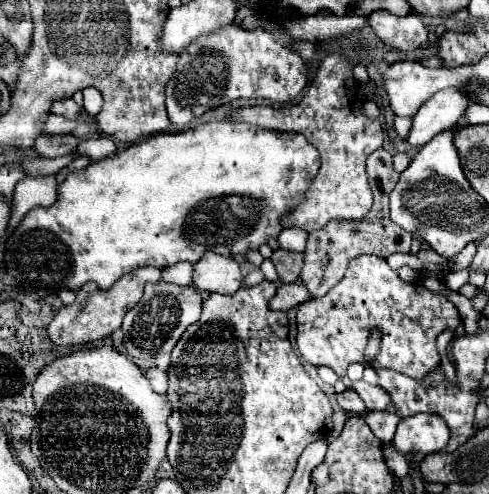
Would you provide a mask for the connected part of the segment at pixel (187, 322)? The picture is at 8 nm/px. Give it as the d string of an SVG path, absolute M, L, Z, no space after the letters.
M167 282L145 284L145 294L141 302L127 312L121 330L125 334L125 348L129 356L141 358L141 352L171 352L181 334L199 320L201 314L201 294L193 286L175 286Z

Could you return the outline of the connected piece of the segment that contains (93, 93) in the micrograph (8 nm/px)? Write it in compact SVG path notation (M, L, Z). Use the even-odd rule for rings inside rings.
M85 88L83 90L83 100L85 100L85 110L89 112L89 114L99 114L99 110L101 110L101 104L103 104L103 100L101 100L101 94L99 94L99 90L97 88Z

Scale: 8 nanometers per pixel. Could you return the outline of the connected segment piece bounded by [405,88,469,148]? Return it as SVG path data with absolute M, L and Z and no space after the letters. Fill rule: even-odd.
M445 88L437 92L413 116L413 124L405 142L417 148L425 146L433 136L451 130L465 114L467 104L469 98L461 88Z

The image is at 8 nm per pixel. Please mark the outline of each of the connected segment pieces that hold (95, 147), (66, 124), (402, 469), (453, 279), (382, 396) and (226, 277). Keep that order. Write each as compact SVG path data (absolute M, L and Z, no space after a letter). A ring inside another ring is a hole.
M97 138L97 140L81 140L79 146L75 148L77 156L87 156L91 160L103 160L113 156L117 150L117 146L113 144L111 138Z
M51 114L49 120L45 122L45 132L47 132L47 134L71 134L71 130L73 130L75 126L77 126L75 122Z
M392 444L383 447L383 454L389 470L398 478L409 475L409 465L403 453L395 450Z
M461 270L461 272L451 272L445 276L445 284L451 288L451 290L459 290L465 282L467 282L467 276L469 276L469 270Z
M357 380L357 382L351 382L351 390L355 390L361 396L367 410L387 410L389 408L389 394L385 394L385 390L381 390L379 386L367 384L365 380Z
M203 254L201 262L197 262L193 270L193 286L201 292L219 292L231 296L243 286L241 282L243 276L239 264L219 254Z

